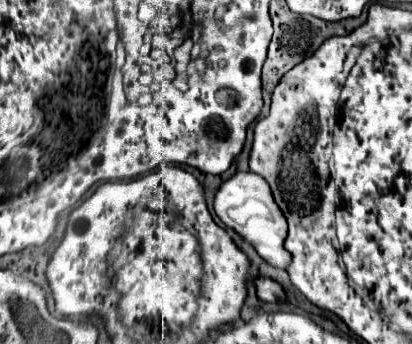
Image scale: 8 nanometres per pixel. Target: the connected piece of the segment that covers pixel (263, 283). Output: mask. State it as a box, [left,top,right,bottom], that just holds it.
[255,278,287,302]

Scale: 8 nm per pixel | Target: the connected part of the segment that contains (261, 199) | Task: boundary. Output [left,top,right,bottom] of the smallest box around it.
[215,172,291,268]

